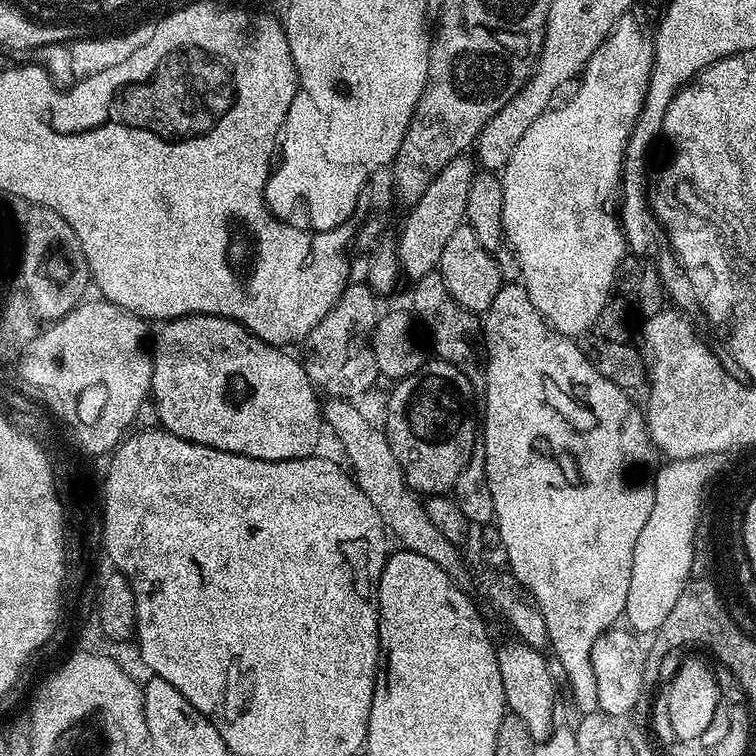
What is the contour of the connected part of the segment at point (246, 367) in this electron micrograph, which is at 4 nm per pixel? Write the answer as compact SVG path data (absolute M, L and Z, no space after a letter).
M180 316L177 320L167 321L160 333L155 333L151 345L152 354L152 391L150 399L157 404L159 427L183 440L189 440L202 446L217 448L223 452L233 452L255 460L301 460L317 455L322 429L322 400L312 379L306 374L303 363L291 356L291 351L275 344L267 344L255 332L243 328L237 320L227 320L224 316Z

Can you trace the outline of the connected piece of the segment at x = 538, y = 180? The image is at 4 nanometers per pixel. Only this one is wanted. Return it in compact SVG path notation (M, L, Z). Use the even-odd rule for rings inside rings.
M629 14L620 18L619 22L612 28L612 33L602 42L602 46L598 46L598 50L594 50L590 62L584 68L578 83L575 85L575 87L577 86L576 93L561 108L553 106L536 119L534 126L530 126L530 130L526 130L526 134L522 134L518 146L514 146L514 154L510 154L508 163L502 169L504 182L504 197L502 198L504 239L507 247L512 248L514 254L517 255L518 263L521 266L520 280L524 285L524 289L530 294L530 302L534 302L534 306L544 315L544 319L556 331L573 338L583 337L595 329L596 320L613 295L616 271L626 255L624 230L620 227L618 219L618 197L622 192L624 153L629 151L628 139L631 138L632 131L638 128L638 121L644 111L644 99L648 93L648 83L652 77L653 37L649 33L648 36L644 33L643 26L635 20L634 16Z

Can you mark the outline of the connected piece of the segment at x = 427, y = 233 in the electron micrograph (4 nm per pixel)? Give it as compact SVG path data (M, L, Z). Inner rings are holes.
M461 154L454 157L440 173L426 186L426 194L420 201L407 209L408 217L400 228L398 239L398 255L400 271L409 281L421 280L426 274L437 271L440 267L442 250L446 247L450 234L465 223L466 194L470 194L470 182L476 177L478 164L471 155Z

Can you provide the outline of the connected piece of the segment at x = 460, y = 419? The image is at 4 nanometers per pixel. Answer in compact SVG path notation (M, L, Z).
M439 358L429 359L418 371L410 374L404 380L399 381L395 385L396 388L388 396L388 413L384 416L383 431L386 433L390 442L390 450L394 450L394 458L398 458L398 466L402 466L402 474L404 480L412 488L412 491L421 497L442 496L451 493L458 482L458 474L462 474L462 470L466 466L466 462L470 462L472 451L478 446L478 392L472 387L472 383L466 378L466 374L462 374L462 370L458 370L454 366L450 366L445 360Z

